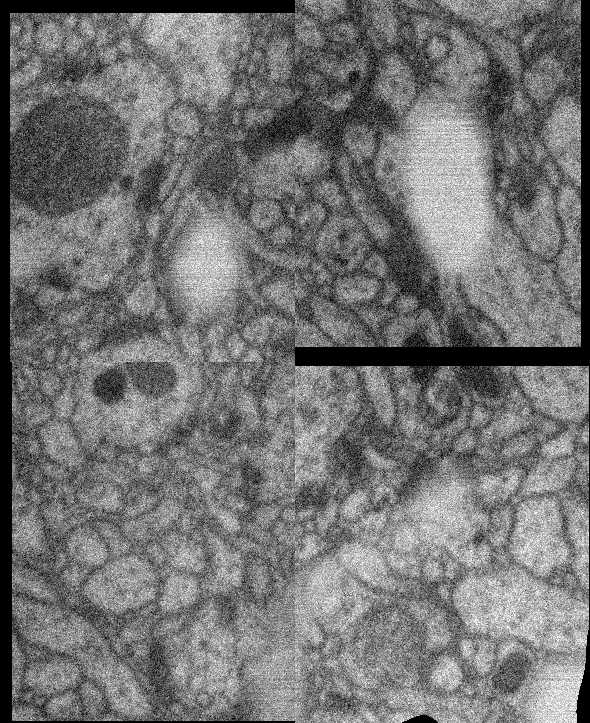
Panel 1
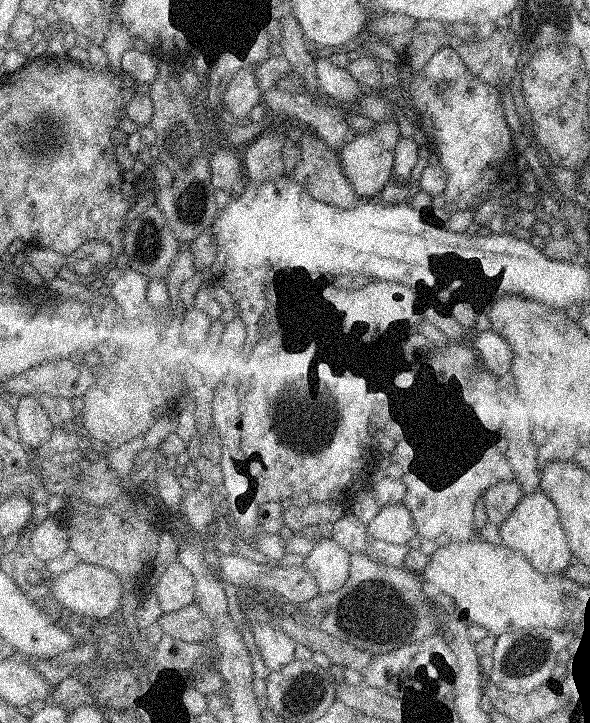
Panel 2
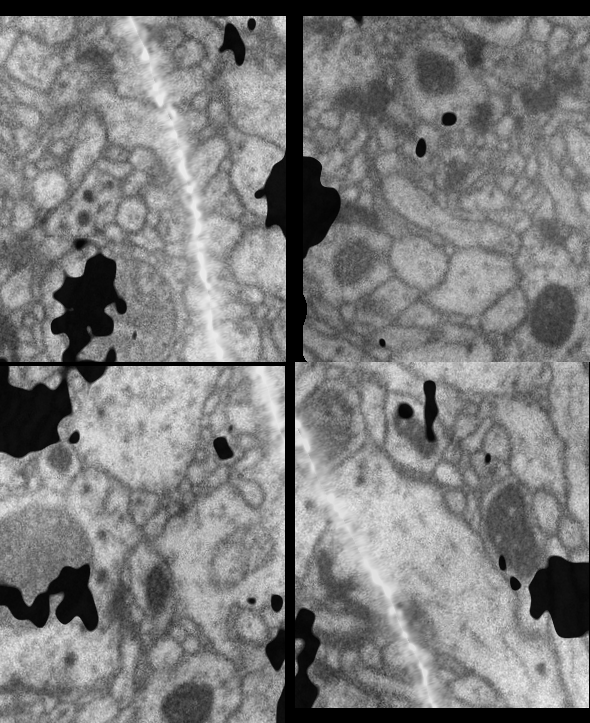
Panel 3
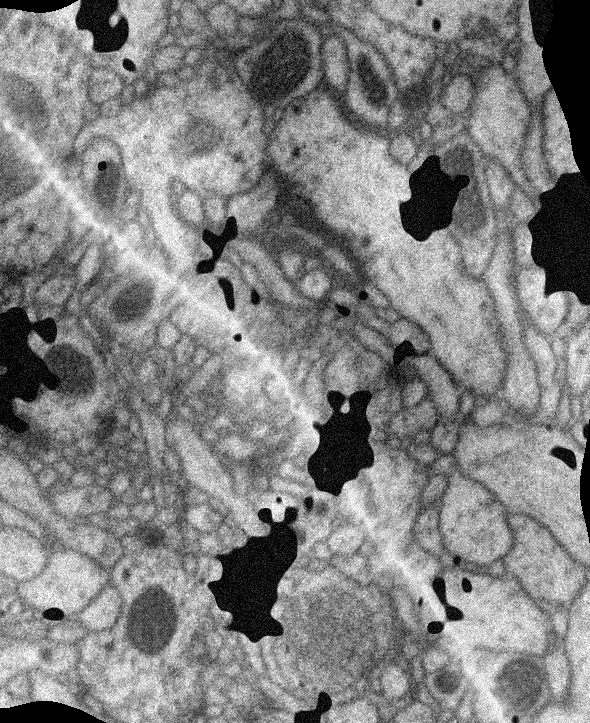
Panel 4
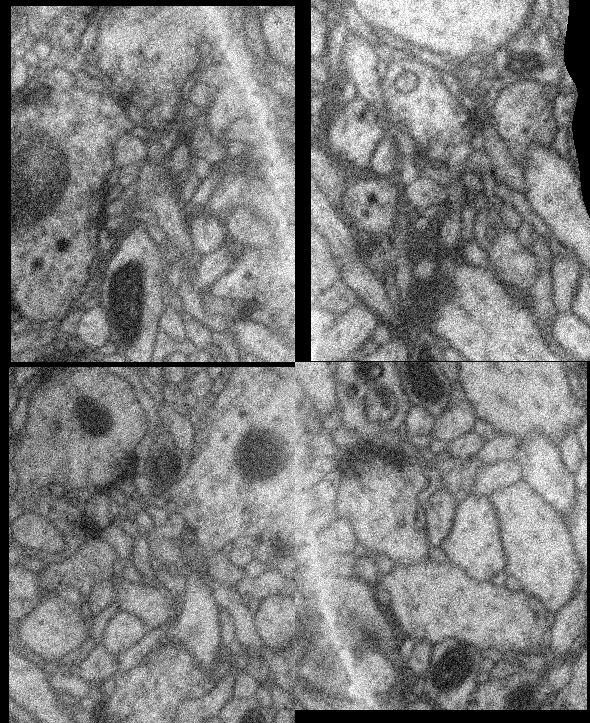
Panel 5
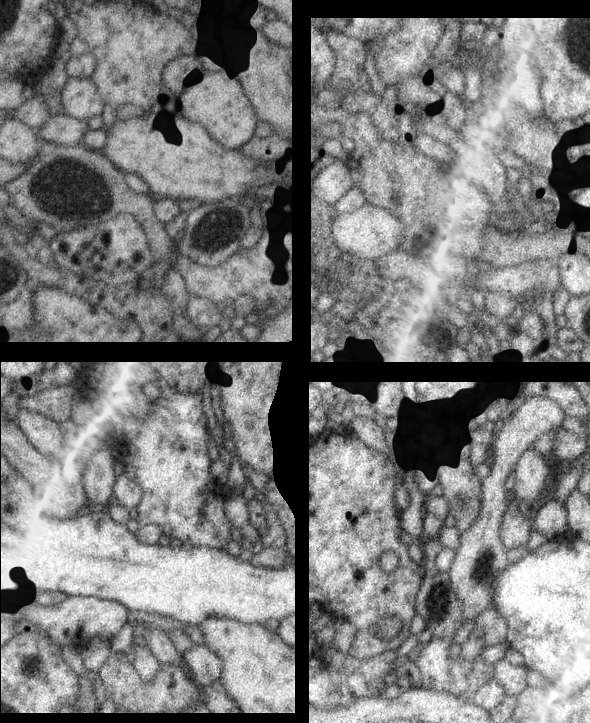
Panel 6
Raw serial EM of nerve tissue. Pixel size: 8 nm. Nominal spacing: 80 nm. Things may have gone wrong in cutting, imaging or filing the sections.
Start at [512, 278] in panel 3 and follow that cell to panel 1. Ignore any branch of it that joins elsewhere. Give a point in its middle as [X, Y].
[126, 584]

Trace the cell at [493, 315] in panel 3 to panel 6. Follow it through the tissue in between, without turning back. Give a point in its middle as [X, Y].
[471, 207]

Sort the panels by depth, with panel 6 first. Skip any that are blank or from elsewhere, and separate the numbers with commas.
6, 2, 5, 1, 4, 3

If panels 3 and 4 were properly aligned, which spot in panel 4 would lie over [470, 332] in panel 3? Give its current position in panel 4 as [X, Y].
[67, 631]

